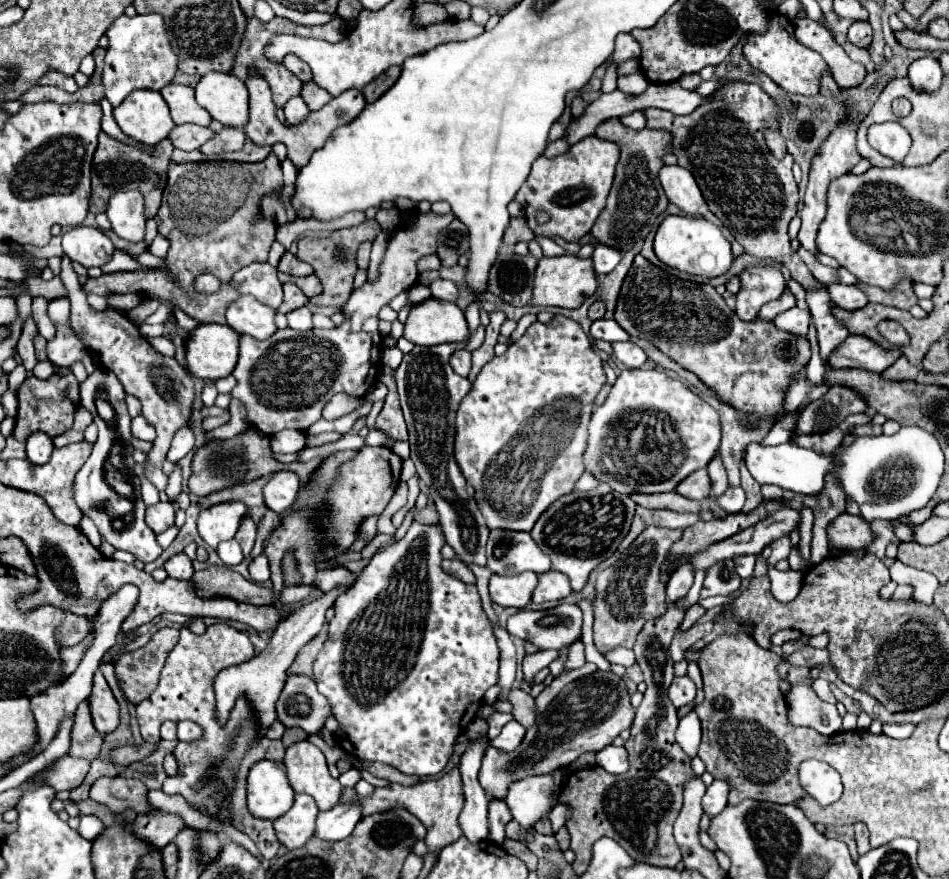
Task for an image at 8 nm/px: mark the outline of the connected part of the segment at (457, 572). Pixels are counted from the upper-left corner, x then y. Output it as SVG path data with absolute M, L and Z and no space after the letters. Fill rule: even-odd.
M453 558L453 560L443 560L443 562L441 562L441 568L443 568L447 574L451 574L451 576L455 576L455 578L467 582L467 584L475 584L475 574L473 574L461 560L457 560L457 558Z

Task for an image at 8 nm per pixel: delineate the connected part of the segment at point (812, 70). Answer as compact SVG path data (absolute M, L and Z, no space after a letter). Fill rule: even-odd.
M783 14L771 16L769 28L765 34L755 34L755 32L747 34L743 56L753 68L767 74L775 84L779 84L783 90L791 94L805 94L805 96L819 94L819 80L821 80L821 74L827 70L825 60L815 50L797 42L793 22Z

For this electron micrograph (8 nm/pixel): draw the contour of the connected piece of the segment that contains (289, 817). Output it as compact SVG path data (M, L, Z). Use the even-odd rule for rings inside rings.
M295 794L295 802L291 810L273 822L279 842L287 850L301 848L315 832L317 814L319 810L317 810L315 800L311 800L311 796Z

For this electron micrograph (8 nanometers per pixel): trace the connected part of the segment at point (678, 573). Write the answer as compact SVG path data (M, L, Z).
M683 564L679 566L671 578L669 578L669 584L667 584L667 600L679 600L683 598L689 588L693 586L693 576L695 576L695 570L691 568L691 564Z

